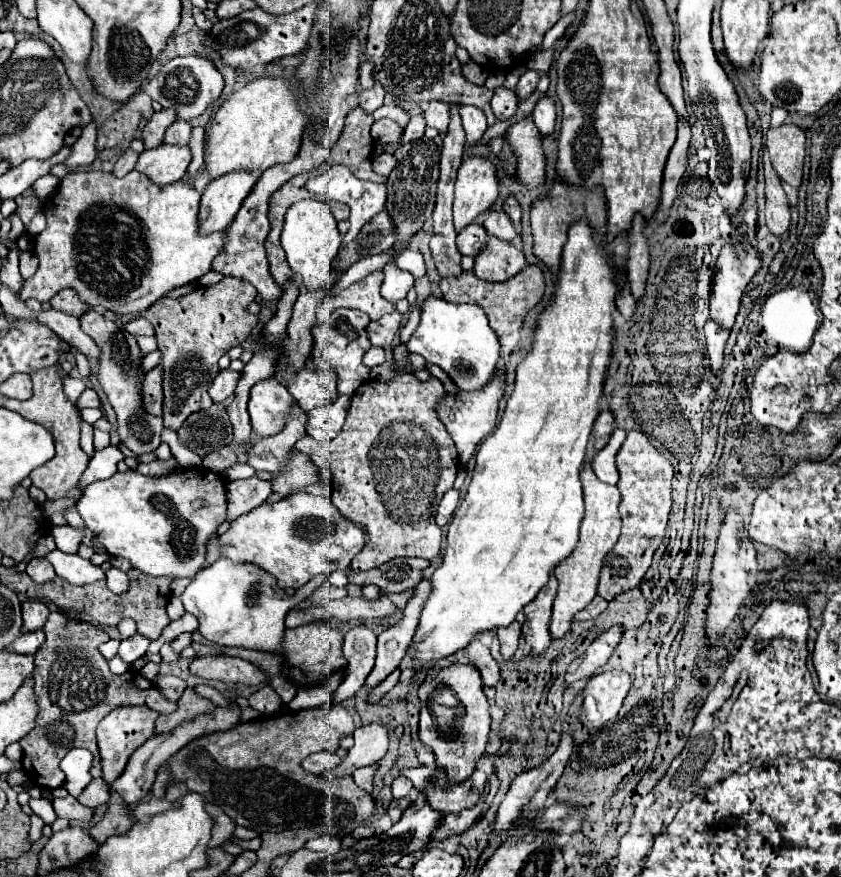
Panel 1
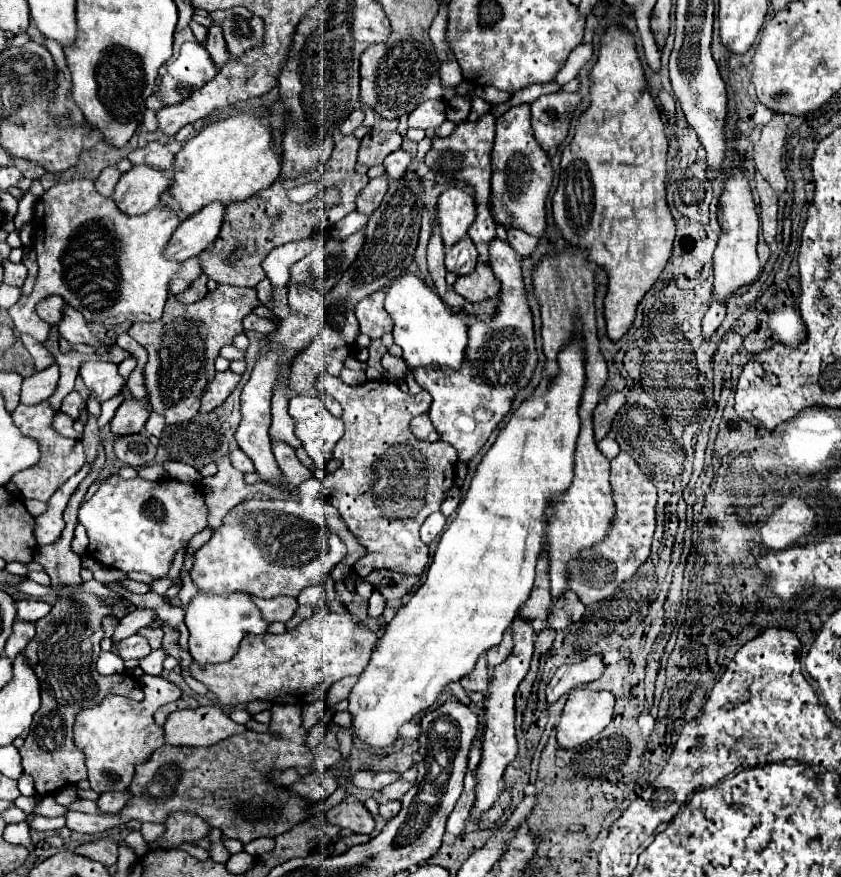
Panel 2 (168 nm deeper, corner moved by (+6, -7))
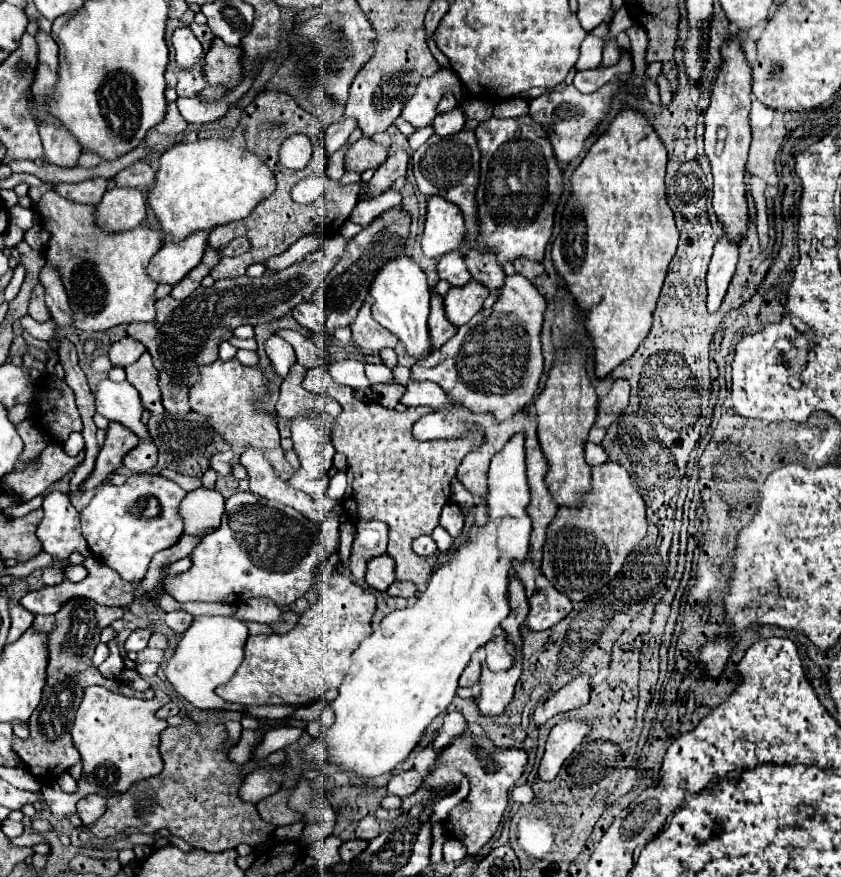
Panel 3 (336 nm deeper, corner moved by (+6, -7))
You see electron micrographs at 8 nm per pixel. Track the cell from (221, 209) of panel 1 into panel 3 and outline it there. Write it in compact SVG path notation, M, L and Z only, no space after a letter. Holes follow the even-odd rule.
M198 231L182 243L164 243L164 247L148 263L148 275L160 285L176 285L192 271L208 245L208 231Z

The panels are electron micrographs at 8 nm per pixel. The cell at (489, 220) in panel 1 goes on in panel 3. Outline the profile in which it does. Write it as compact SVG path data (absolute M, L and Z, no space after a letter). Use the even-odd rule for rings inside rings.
M522 275L506 277L504 287L500 289L500 301L492 309L478 311L466 325L462 325L456 335L442 345L438 351L430 353L430 357L422 357L412 367L414 381L434 381L438 383L454 401L464 403L472 411L492 411L498 421L506 421L518 409L526 407L540 383L544 373L544 357L542 357L542 343L540 331L544 323L544 309L546 301L536 291L536 287Z

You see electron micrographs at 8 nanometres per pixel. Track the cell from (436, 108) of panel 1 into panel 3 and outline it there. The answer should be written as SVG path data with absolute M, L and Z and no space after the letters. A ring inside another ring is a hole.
M440 67L438 73L420 81L416 93L404 103L404 111L400 113L412 127L426 127L436 117L436 105L444 93L462 95L460 79L452 73L450 67Z

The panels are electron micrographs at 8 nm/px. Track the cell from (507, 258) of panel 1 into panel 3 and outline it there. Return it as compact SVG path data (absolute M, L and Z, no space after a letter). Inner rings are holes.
M470 281L464 287L450 287L444 295L444 311L448 321L456 327L468 323L482 309L486 297L488 289L478 281Z

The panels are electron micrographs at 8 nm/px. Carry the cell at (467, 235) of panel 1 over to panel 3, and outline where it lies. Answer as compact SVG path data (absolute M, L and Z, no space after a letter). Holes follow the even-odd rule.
M452 251L438 261L438 277L442 281L448 281L452 287L466 285L472 277L466 269L466 261L460 257L458 251Z

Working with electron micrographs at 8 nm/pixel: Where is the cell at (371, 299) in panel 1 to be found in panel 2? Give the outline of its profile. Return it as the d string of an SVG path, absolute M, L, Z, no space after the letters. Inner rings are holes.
M380 289L380 291L364 297L356 305L356 317L360 323L360 333L370 335L372 339L378 339L386 331L390 331L392 317L388 317L388 311L384 309L384 291Z

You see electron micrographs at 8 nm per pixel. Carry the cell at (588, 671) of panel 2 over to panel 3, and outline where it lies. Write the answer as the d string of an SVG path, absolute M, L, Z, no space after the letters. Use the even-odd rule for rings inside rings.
M582 673L576 679L572 679L568 685L564 685L564 689L552 693L544 703L536 707L534 723L542 727L548 719L586 705L588 697L590 697L590 679L586 673Z

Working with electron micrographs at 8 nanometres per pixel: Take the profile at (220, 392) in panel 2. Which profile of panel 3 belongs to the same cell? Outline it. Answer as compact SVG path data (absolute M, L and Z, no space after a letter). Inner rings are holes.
M236 357L230 361L216 359L212 365L200 367L200 377L196 385L192 385L190 389L190 409L204 415L212 425L212 429L216 429L216 433L220 433L220 437L226 443L230 443L234 451L242 453L242 449L246 447L260 449L264 457L270 461L270 465L276 469L276 475L288 481L294 475L294 469L284 459L284 451L280 447L280 435L276 427L276 415L264 409L254 409L254 403L260 401L264 395L268 395L268 385L258 365L246 367Z

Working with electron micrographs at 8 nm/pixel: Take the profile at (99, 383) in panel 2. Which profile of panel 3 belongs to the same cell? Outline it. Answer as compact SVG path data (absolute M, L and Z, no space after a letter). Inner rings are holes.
M110 379L100 381L96 391L96 411L108 421L128 427L138 439L152 441L148 427L140 421L142 417L140 395L128 381L122 383L114 383Z

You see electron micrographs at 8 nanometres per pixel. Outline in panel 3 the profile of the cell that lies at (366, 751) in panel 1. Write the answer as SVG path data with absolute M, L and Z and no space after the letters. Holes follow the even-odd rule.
M280 789L278 793L260 801L256 805L260 817L274 827L286 827L286 825L292 825L292 823L300 821L300 815L286 805L288 795L290 795L290 789Z

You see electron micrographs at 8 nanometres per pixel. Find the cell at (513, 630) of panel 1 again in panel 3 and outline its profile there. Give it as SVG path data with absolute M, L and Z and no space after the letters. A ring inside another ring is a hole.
M494 637L484 645L486 649L486 663L490 671L504 671L512 667L512 653L508 649L508 641L504 637Z

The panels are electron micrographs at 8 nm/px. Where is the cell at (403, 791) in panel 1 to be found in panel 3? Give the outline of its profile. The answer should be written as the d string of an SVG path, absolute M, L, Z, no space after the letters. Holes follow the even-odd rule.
M414 769L406 771L406 773L400 773L400 775L394 775L390 781L388 781L388 793L390 795L398 795L400 799L412 795L414 791L418 791L418 787L422 785L422 775Z

